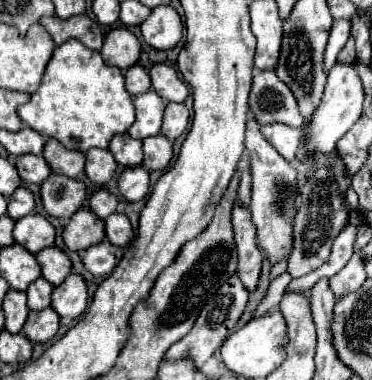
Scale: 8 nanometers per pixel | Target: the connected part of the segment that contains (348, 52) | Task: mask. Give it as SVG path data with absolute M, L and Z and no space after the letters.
M350 36L345 46L338 54L337 61L341 63L352 63L356 60L356 46L355 39Z

